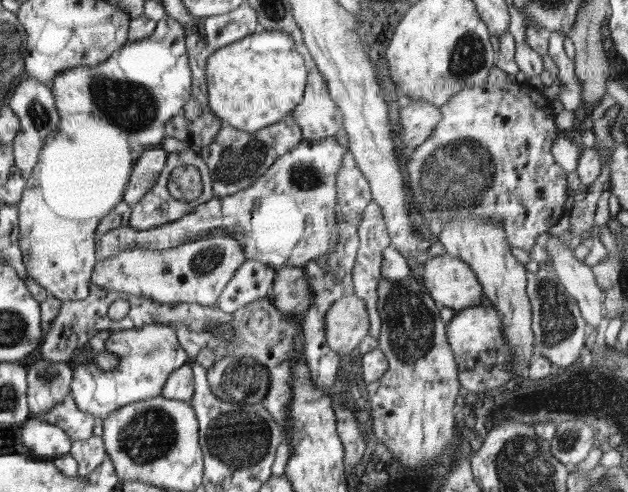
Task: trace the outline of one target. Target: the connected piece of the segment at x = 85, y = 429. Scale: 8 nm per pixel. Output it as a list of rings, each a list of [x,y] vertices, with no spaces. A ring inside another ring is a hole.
[[[72,395],[66,397],[64,403],[54,407],[44,415],[35,416],[42,422],[60,427],[73,440],[84,440],[93,436],[94,417],[78,409]]]

